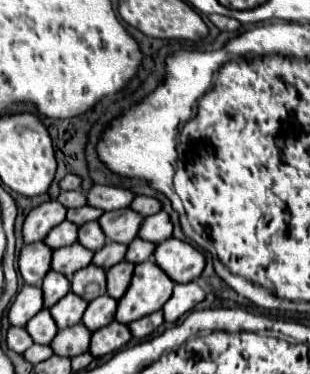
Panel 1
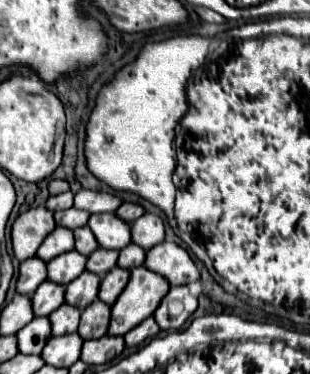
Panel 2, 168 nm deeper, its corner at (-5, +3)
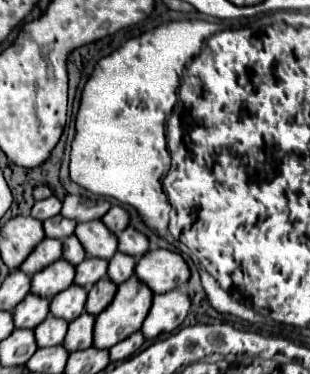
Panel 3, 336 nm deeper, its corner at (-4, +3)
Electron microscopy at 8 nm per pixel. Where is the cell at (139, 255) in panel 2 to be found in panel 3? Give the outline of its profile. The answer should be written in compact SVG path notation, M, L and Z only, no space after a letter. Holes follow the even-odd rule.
M118 252L108 264L108 278L114 284L122 284L134 274L134 266L136 266L136 260L132 256Z

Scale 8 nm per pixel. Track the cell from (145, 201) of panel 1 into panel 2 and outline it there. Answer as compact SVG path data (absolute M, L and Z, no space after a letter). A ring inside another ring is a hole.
M125 202L125 204L121 204L121 208L117 208L117 216L127 222L135 222L143 214L145 214L145 208L139 204L131 204L131 202Z

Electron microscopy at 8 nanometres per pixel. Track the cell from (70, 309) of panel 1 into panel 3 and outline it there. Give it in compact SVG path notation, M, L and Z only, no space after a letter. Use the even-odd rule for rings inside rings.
M48 316L40 326L34 330L36 346L46 348L46 346L58 346L64 340L64 334L68 330L68 322L60 322L60 318Z

